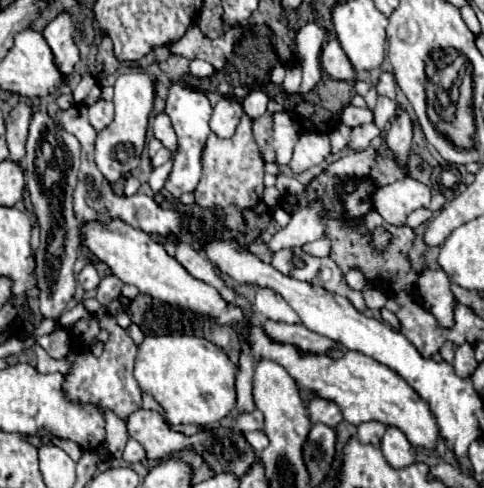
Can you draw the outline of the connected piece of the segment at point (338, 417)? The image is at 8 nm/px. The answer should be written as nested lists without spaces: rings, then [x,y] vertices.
[[[312,399],[308,403],[308,413],[310,413],[310,421],[314,423],[324,423],[330,427],[336,427],[344,417],[342,411],[338,409],[338,405],[334,405],[334,401],[322,401],[322,399]]]

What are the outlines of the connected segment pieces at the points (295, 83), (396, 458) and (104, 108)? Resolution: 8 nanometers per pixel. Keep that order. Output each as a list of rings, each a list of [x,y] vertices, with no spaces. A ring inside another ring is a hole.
[[[300,65],[286,67],[286,79],[284,79],[282,87],[288,93],[298,93],[298,89],[300,89]]]
[[[388,427],[384,437],[382,437],[382,453],[388,459],[388,463],[394,469],[402,469],[414,463],[416,459],[416,449],[410,445],[410,441],[406,439],[406,435],[396,429],[396,427]]]
[[[98,101],[90,107],[90,125],[96,129],[96,131],[102,131],[106,129],[114,119],[114,107],[112,107],[112,101]]]

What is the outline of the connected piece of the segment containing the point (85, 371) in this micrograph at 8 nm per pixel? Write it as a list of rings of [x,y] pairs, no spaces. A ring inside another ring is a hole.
[[[106,315],[100,319],[100,327],[108,329],[110,339],[104,345],[104,351],[100,357],[94,357],[90,351],[78,353],[72,371],[66,375],[64,391],[68,399],[82,401],[82,403],[94,403],[100,411],[112,409],[122,419],[126,419],[132,411],[140,407],[140,387],[132,375],[134,371],[134,359],[136,359],[136,345],[130,339],[130,335],[116,323],[114,315]]]

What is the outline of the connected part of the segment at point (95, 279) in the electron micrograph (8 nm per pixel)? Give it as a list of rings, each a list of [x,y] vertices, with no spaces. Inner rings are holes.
[[[88,263],[88,265],[80,271],[80,275],[78,275],[78,283],[80,283],[86,291],[98,287],[98,283],[100,283],[100,275],[98,275],[98,271],[96,271],[96,267],[94,267],[92,263]]]

